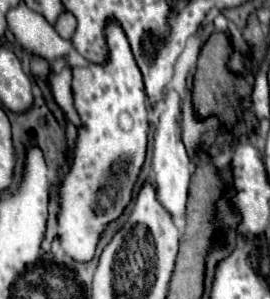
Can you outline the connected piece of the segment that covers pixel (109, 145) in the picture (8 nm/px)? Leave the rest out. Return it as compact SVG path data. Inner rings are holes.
M115 21L107 25L107 45L109 45L109 61L105 65L73 67L73 99L75 99L75 109L83 121L83 127L79 127L79 141L77 141L77 151L75 151L71 171L65 175L65 181L61 185L61 211L57 219L59 223L57 233L61 239L63 251L77 261L89 261L93 257L97 239L105 229L105 225L123 213L125 205L131 199L133 183L145 161L145 147L147 147L149 121L147 121L147 97L145 97L143 77L133 59L125 33ZM103 185L115 187L117 191L117 195L111 195L109 207L103 207L99 203L99 191Z

